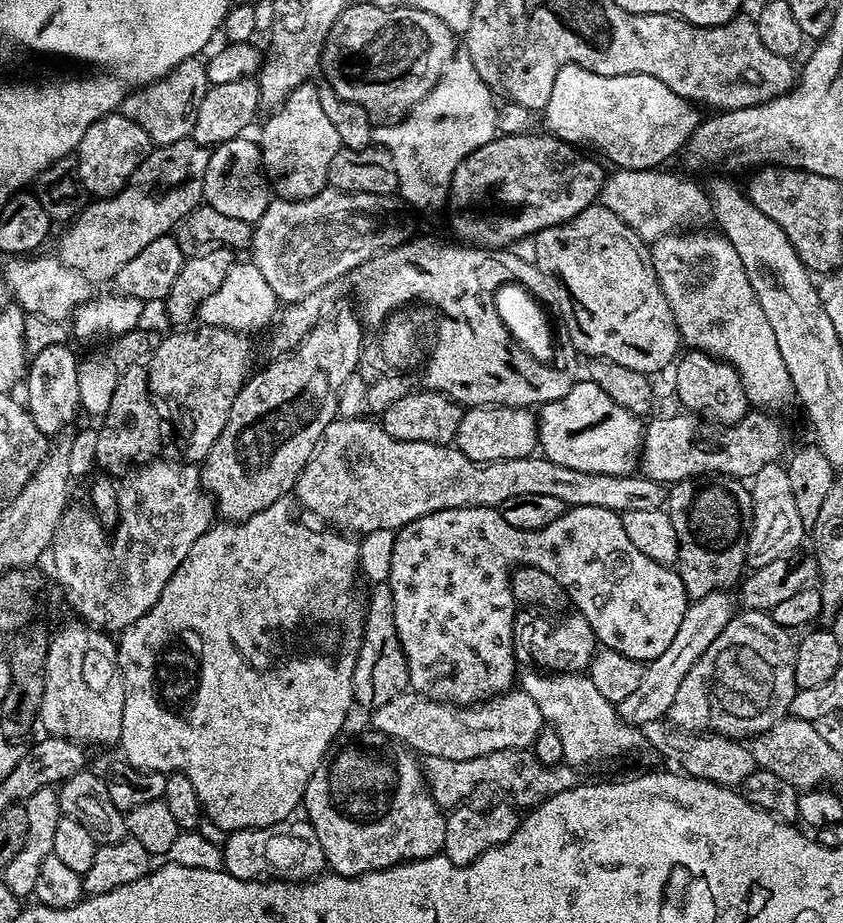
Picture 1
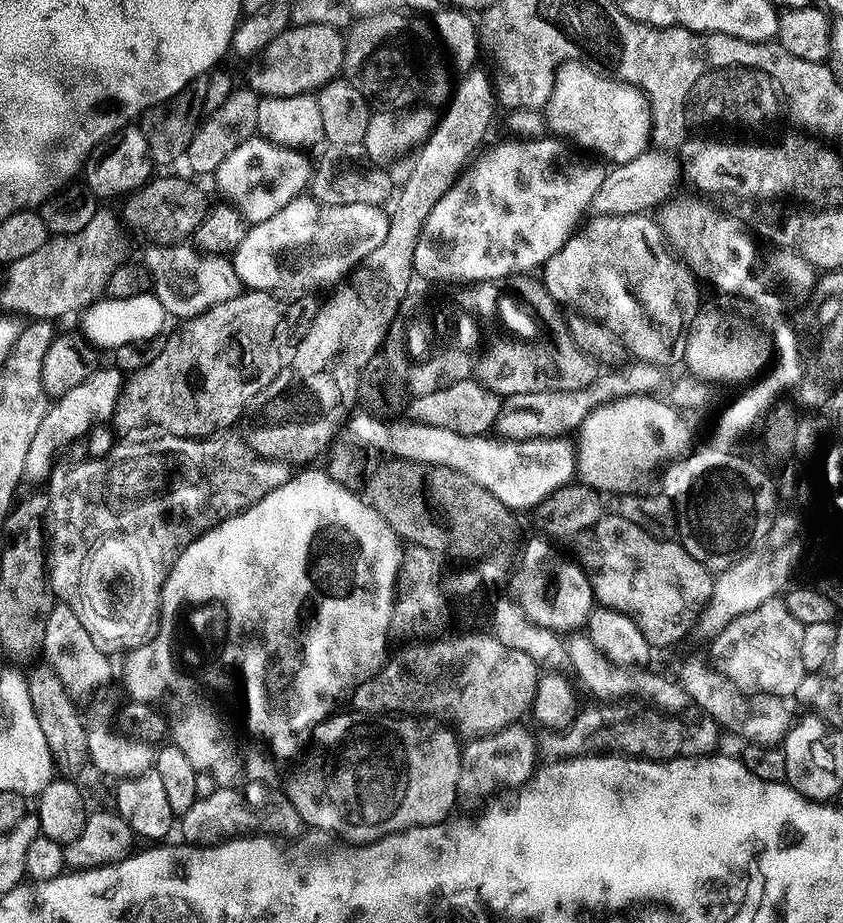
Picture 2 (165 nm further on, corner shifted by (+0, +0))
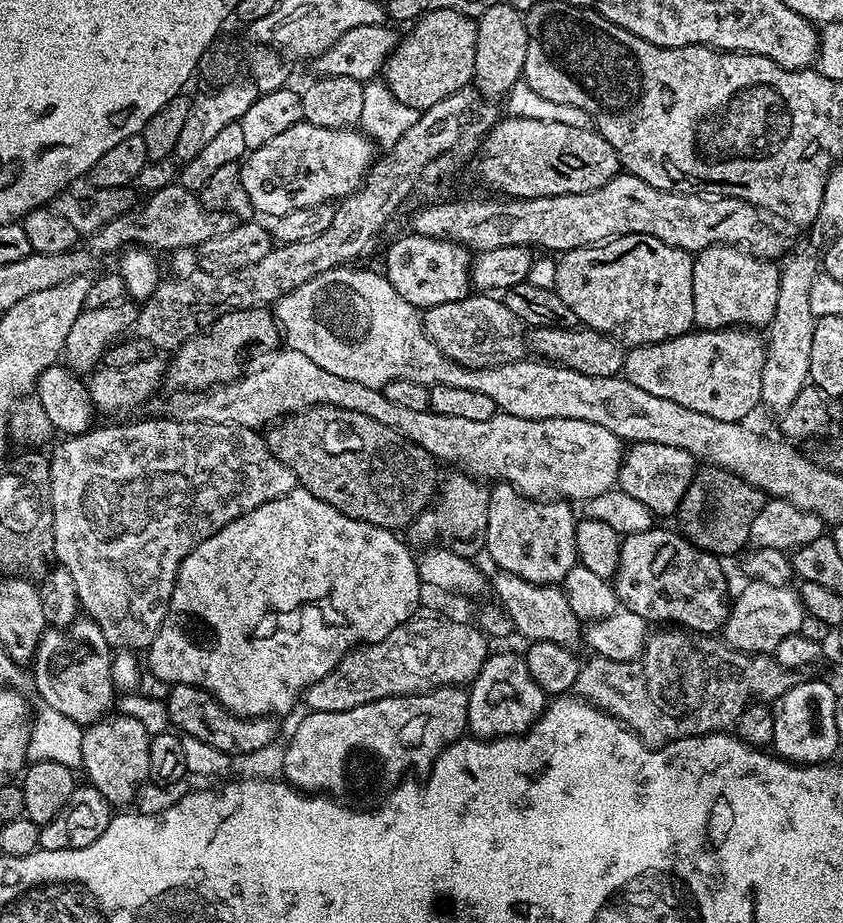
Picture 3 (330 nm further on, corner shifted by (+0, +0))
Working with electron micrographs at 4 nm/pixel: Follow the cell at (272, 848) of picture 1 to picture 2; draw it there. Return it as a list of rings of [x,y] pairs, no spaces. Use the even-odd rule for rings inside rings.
[[[248,782],[245,788],[219,786],[206,797],[196,797],[194,806],[186,810],[178,820],[178,832],[189,844],[215,844],[221,838],[252,834],[284,834],[301,827],[298,810],[290,802],[287,791],[280,792],[271,783]]]

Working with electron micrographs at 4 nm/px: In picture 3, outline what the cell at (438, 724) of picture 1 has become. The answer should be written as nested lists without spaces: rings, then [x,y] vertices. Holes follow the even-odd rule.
[[[421,606],[406,622],[402,622],[402,626],[390,630],[390,634],[386,634],[386,638],[382,638],[377,644],[357,646],[344,655],[338,666],[334,666],[334,670],[326,674],[326,678],[314,682],[304,691],[302,704],[305,704],[305,709],[314,712],[337,712],[391,696],[413,696],[419,692],[433,692],[436,688],[445,688],[447,684],[471,685],[490,655],[489,637],[479,627],[472,624],[471,626],[463,624],[460,620],[451,620],[450,617],[443,616],[427,606]]]

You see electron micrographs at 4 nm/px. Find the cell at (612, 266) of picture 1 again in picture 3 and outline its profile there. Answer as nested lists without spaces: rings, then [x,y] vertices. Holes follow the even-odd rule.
[[[630,234],[629,236],[618,236],[615,240],[606,240],[602,244],[592,244],[588,248],[575,248],[563,253],[555,261],[557,274],[554,290],[570,310],[574,310],[577,321],[585,328],[592,328],[596,332],[601,332],[607,336],[613,336],[625,346],[635,346],[637,344],[657,344],[663,340],[669,340],[675,336],[681,336],[693,331],[696,319],[694,318],[694,266],[692,261],[693,253],[682,250],[678,246],[670,246],[653,236],[646,234]]]

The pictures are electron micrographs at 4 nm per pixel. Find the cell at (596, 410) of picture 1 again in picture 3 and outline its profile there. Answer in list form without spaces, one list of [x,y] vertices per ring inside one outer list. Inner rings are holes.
[[[658,442],[633,443],[620,463],[618,487],[620,491],[638,498],[642,506],[651,510],[653,517],[675,517],[697,471],[698,464],[694,457],[686,450],[678,450],[678,446],[662,446]]]

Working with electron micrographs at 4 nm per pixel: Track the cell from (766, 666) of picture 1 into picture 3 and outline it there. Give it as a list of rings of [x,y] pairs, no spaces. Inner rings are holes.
[[[753,580],[745,583],[740,593],[735,593],[728,610],[728,620],[723,626],[722,636],[733,648],[743,652],[761,654],[775,653],[782,638],[799,633],[805,610],[800,593],[789,585],[770,586],[767,582]]]

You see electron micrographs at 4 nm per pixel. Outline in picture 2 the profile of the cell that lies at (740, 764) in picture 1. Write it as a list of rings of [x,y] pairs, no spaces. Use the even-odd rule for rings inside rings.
[[[576,630],[565,635],[562,647],[567,667],[572,667],[571,675],[574,677],[575,683],[581,689],[584,687],[592,695],[589,697],[595,698],[597,701],[624,702],[631,698],[633,701],[643,702],[673,714],[681,713],[682,708],[689,707],[690,701],[679,685],[672,685],[670,682],[658,678],[655,672],[647,667],[627,668],[621,664],[610,662],[610,658],[606,658],[606,654],[599,652],[594,646],[594,642],[590,642],[590,638],[583,631]]]

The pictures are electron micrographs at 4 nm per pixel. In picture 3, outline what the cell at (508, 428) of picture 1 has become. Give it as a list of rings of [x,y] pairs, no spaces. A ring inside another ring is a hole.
[[[744,326],[693,330],[657,344],[629,347],[622,375],[625,380],[634,382],[638,390],[654,394],[654,398],[670,398],[670,402],[698,410],[698,414],[710,414],[710,418],[718,418],[718,422],[744,422],[760,404],[765,347],[765,337],[759,331]]]

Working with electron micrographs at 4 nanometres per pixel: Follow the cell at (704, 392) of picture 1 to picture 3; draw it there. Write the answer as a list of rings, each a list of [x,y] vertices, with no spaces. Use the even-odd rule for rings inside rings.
[[[715,244],[695,253],[692,265],[697,329],[747,326],[760,330],[772,323],[780,281],[780,264],[775,259],[758,257],[734,244]]]

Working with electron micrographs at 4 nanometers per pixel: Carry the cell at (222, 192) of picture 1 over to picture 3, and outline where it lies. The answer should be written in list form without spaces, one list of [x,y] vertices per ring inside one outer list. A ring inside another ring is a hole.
[[[301,122],[290,126],[290,130],[282,130],[282,134],[270,138],[270,142],[251,149],[240,164],[240,181],[253,209],[257,213],[265,212],[268,218],[275,218],[290,214],[290,210],[302,210],[302,206],[336,202],[355,192],[374,163],[372,148],[373,141],[356,128],[327,128]]]

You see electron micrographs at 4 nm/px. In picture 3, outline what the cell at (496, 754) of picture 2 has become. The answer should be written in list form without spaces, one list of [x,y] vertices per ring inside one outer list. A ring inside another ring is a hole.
[[[493,651],[482,670],[473,678],[468,688],[468,727],[473,737],[482,740],[494,740],[502,736],[523,736],[536,724],[546,707],[546,694],[534,678],[530,678],[530,670],[526,670],[523,655],[512,652]]]

